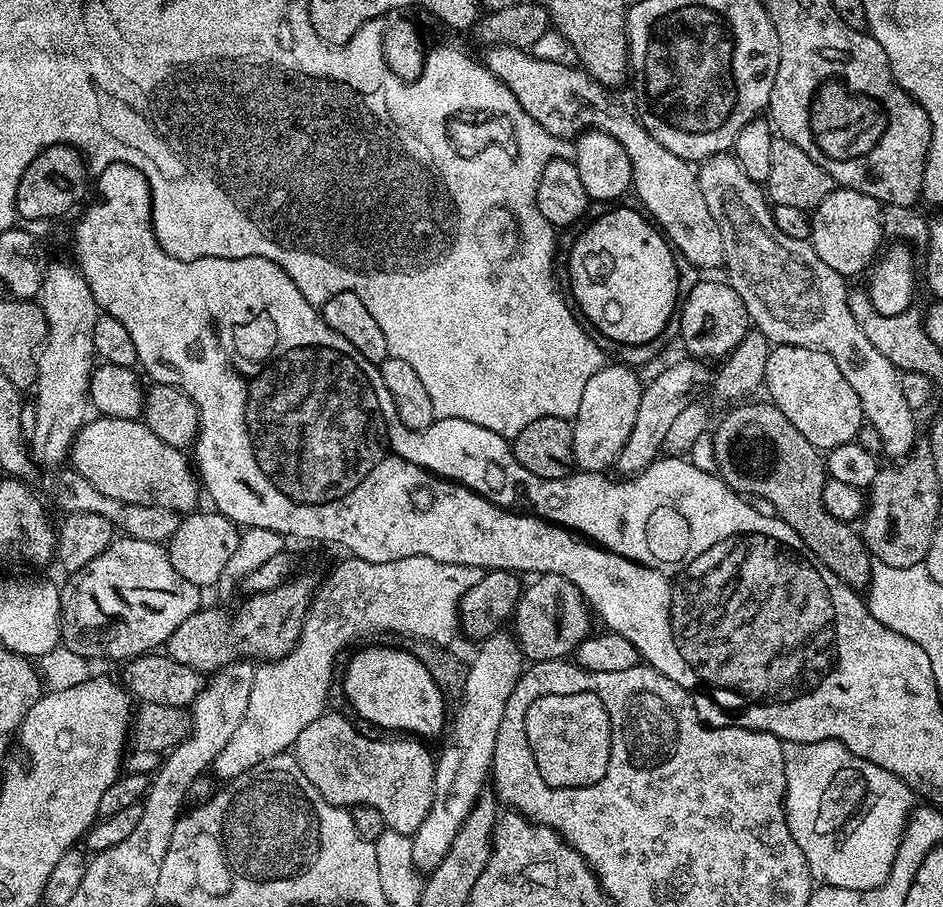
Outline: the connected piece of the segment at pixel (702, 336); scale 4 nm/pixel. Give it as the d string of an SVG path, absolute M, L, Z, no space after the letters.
M700 280L692 289L687 289L678 308L678 324L680 320L680 336L684 339L685 353L696 358L708 356L727 357L742 342L742 338L750 330L748 311L731 284L720 280Z

